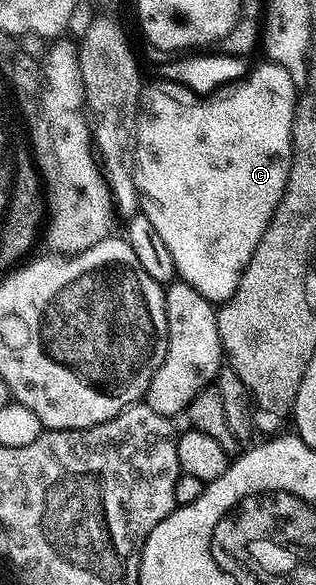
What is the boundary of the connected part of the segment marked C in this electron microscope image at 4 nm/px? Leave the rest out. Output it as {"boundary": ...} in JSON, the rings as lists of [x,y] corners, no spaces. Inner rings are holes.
{"boundary":[[[266,60],[263,66],[258,66],[254,71],[247,73],[244,80],[239,81],[229,92],[221,96],[210,96],[205,100],[190,100],[194,102],[181,102],[170,94],[165,94],[158,86],[143,85],[138,96],[138,119],[136,120],[136,144],[134,145],[134,183],[138,189],[138,204],[140,212],[152,220],[156,233],[162,237],[168,252],[172,255],[175,275],[181,281],[187,282],[192,289],[200,292],[210,302],[221,304],[227,302],[236,292],[236,284],[240,284],[240,276],[252,260],[252,252],[256,252],[256,244],[260,244],[260,236],[264,236],[264,228],[272,220],[276,208],[280,204],[280,196],[284,192],[284,184],[288,180],[288,168],[292,164],[292,116],[294,106],[300,97],[296,83],[284,68],[276,63]]]}

